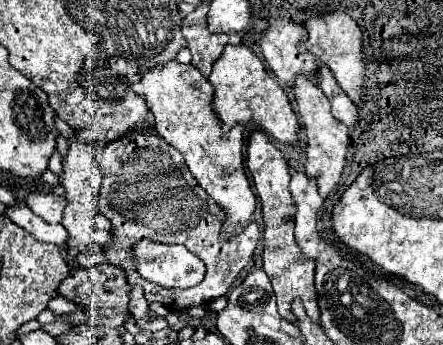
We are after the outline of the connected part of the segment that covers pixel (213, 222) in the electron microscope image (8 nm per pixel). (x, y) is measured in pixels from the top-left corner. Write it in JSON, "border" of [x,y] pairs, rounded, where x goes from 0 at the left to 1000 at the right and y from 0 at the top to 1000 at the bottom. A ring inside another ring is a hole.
{"border":[[[456,577],[456,623],[447,623],[447,646],[438,646],[438,658],[420,658],[420,670],[402,670],[402,681],[357,681],[357,693],[370,693],[379,704],[411,704],[411,710],[420,710],[438,739],[447,739],[460,757],[460,768],[465,768],[465,803],[442,832],[429,832],[429,838],[370,838],[370,832],[357,832],[352,820],[334,820],[330,809],[321,809],[302,786],[302,762],[253,762],[253,768],[280,780],[284,797],[289,797],[289,814],[298,826],[316,826],[325,838],[330,872],[339,872],[339,878],[357,872],[357,878],[370,878],[375,890],[393,896],[393,901],[424,901],[433,884],[474,878],[488,861],[515,855],[515,843],[542,809],[546,786],[564,768],[564,757],[573,745],[573,722],[578,722],[578,710],[587,699],[587,664],[582,664],[582,652],[564,646],[542,675],[542,687],[533,687],[528,699],[501,704],[492,693],[497,664],[501,664],[501,641],[506,641],[506,612],[483,588],[483,577]]]}

